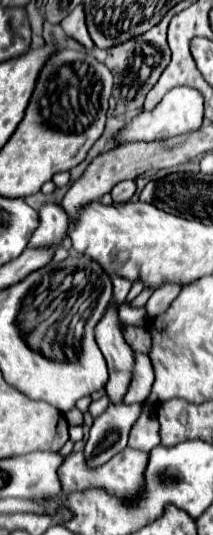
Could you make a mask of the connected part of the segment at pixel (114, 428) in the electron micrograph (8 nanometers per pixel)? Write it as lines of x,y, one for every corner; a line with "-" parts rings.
108,405
108,409
94,419
84,449
90,467
104,465
126,447
130,427
138,419
140,411
140,405

